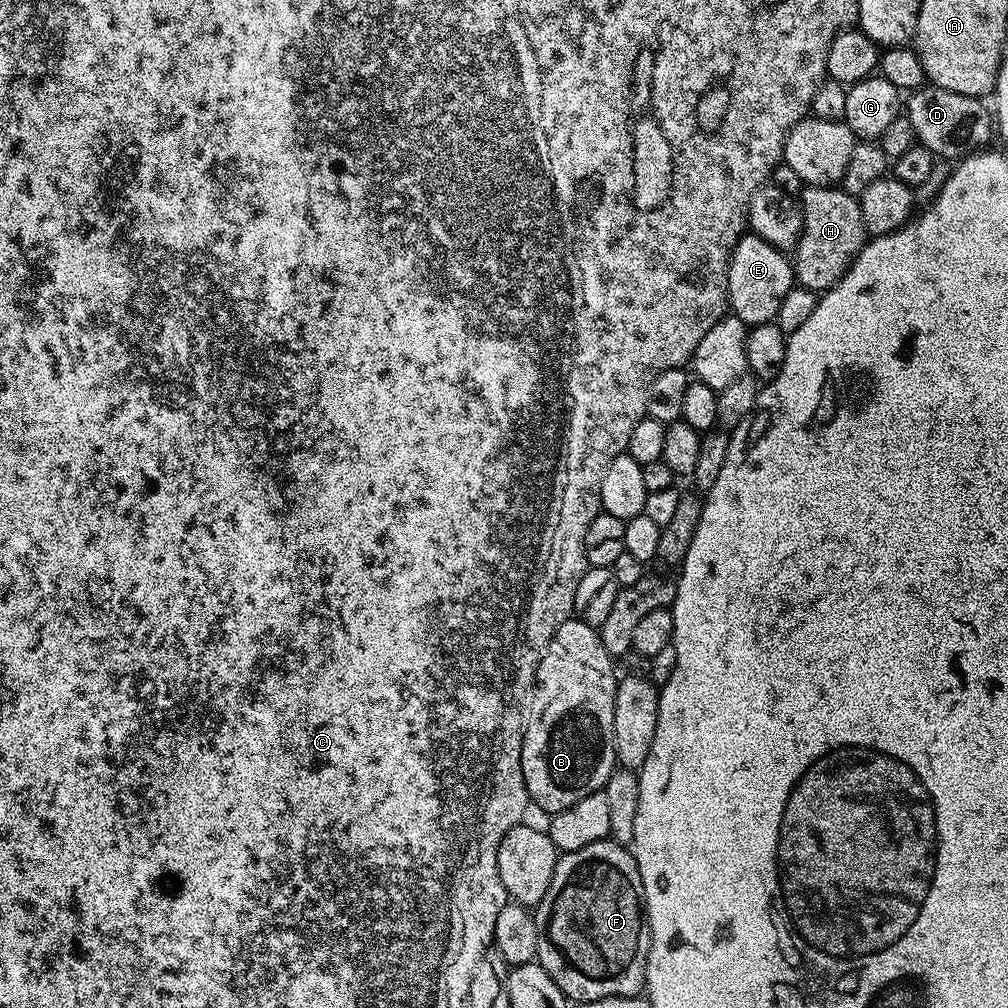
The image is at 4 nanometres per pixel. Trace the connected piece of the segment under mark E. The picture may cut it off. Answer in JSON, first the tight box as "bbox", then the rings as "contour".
{"bbox":[728,234,794,326],"contour":[[[745,234],[732,247],[732,256],[728,260],[728,308],[731,315],[737,316],[747,326],[771,324],[778,314],[778,306],[782,306],[782,298],[794,287],[794,264],[788,260],[783,251],[766,242],[761,236]]]}

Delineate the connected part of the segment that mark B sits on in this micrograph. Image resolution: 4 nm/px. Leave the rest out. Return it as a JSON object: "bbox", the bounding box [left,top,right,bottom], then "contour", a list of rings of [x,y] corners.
{"bbox":[520,618,618,814],"contour":[[[569,618],[566,622],[562,622],[552,635],[552,640],[548,643],[548,649],[540,657],[540,664],[536,668],[534,687],[526,704],[526,723],[523,725],[524,741],[522,742],[520,761],[522,762],[522,774],[531,803],[535,807],[537,804],[542,811],[548,812],[547,814],[555,814],[566,810],[570,806],[574,806],[574,802],[582,802],[582,798],[586,798],[586,794],[601,791],[610,778],[610,774],[617,767],[616,751],[614,750],[614,698],[616,697],[618,675],[616,676],[615,670],[612,669],[612,664],[614,664],[613,657],[609,656],[602,646],[599,631],[591,628],[588,624],[583,624],[579,618]]]}

